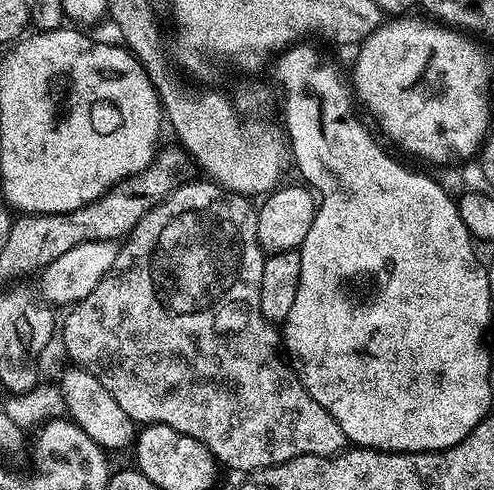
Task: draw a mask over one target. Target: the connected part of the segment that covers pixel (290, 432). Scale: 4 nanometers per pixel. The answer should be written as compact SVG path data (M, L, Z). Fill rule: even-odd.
M209 181L202 183L186 183L175 186L167 199L155 203L145 217L134 226L128 242L121 246L118 257L114 262L114 269L102 279L100 285L71 306L66 320L60 323L60 339L66 346L68 354L74 358L73 362L83 370L90 371L116 397L116 405L128 413L135 424L149 425L159 423L168 425L188 437L196 437L196 441L203 443L214 455L215 460L223 468L231 467L234 471L263 471L265 467L275 467L284 461L292 461L296 457L305 455L339 455L347 450L348 440L344 429L340 429L338 422L304 389L302 380L293 366L290 367L282 360L284 347L280 342L280 331L275 324L267 319L260 307L260 287L264 277L264 261L266 255L258 243L256 225L258 213L247 196L237 195L235 191L225 191L223 187Z

